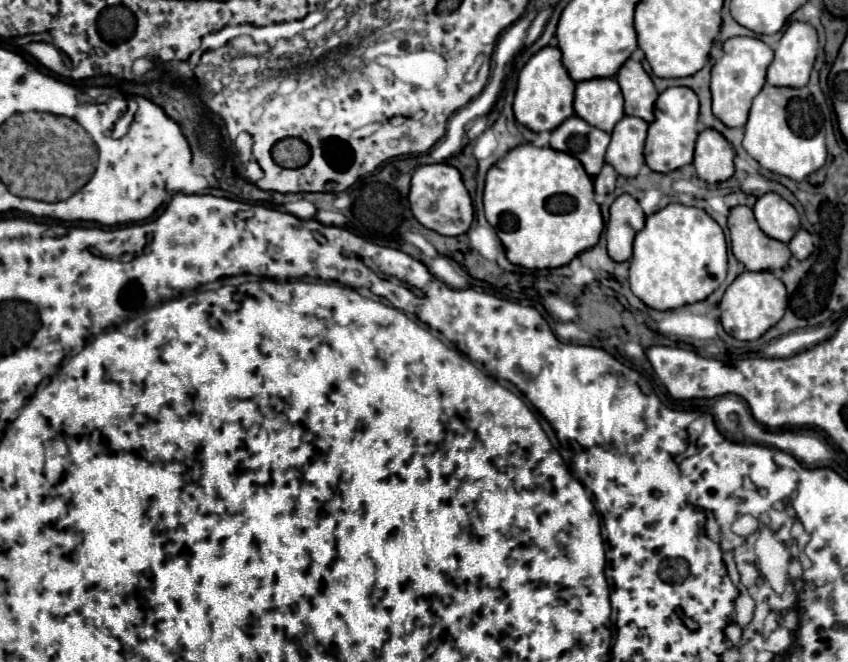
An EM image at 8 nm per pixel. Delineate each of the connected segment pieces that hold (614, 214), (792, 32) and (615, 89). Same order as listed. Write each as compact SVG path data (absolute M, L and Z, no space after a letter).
M630 194L618 196L610 206L610 222L606 230L608 254L616 262L624 262L632 256L632 244L636 234L644 226L644 212L638 200Z
M790 22L774 48L766 82L772 86L802 88L808 84L818 52L818 34L808 22Z
M592 78L576 84L576 96L574 96L574 112L588 124L612 132L614 124L624 116L624 98L620 92L620 86L614 78Z

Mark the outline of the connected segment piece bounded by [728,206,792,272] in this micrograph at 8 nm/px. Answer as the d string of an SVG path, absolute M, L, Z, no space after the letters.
M736 206L728 216L732 252L746 270L778 270L790 260L788 244L768 238L756 224L754 212L748 206Z

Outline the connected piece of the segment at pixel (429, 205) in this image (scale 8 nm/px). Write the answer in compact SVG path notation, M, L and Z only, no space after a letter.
M428 164L418 166L412 176L412 188L408 194L410 210L414 218L428 230L434 230L442 236L460 236L464 234L474 218L474 208L468 190L462 184L460 172L448 164Z

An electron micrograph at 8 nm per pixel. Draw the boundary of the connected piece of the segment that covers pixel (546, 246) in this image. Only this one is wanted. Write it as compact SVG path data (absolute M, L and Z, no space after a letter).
M520 144L500 158L486 174L484 186L484 212L486 220L494 226L500 242L504 244L506 258L524 268L558 268L568 264L580 252L592 248L604 228L600 206L594 202L592 178L584 172L580 160L554 148L538 148L534 144Z

